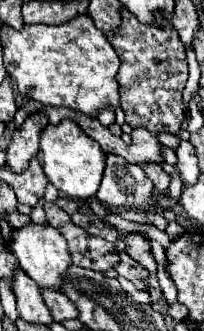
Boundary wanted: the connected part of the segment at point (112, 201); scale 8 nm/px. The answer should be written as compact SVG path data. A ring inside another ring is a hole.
M107 154L107 166L97 190L97 200L111 210L153 214L159 206L153 188L153 182L139 166L127 164L121 156Z

